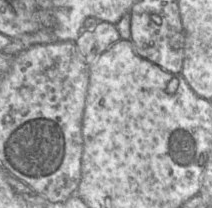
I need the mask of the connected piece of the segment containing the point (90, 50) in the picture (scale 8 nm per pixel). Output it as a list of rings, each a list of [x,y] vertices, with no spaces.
[[[99,22],[93,30],[83,30],[74,43],[83,60],[90,66],[120,39],[114,24]]]

